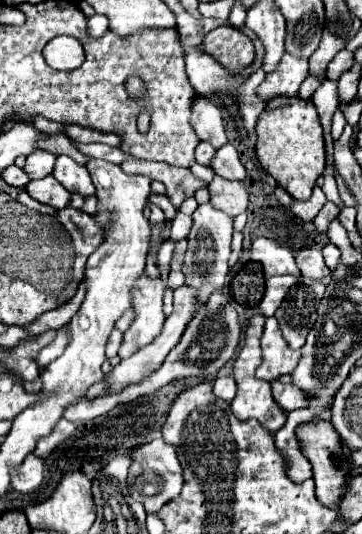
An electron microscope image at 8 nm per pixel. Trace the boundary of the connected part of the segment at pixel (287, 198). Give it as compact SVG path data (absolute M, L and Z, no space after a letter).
M277 187L275 189L275 197L279 199L279 203L283 205L283 207L287 207L297 219L301 219L301 221L313 221L315 219L315 215L321 211L321 207L325 205L325 193L321 191L321 187L315 187L313 189L313 195L311 195L311 199L307 199L307 201L297 201L297 199L293 199L291 195L287 195L287 191L283 191L281 187Z

